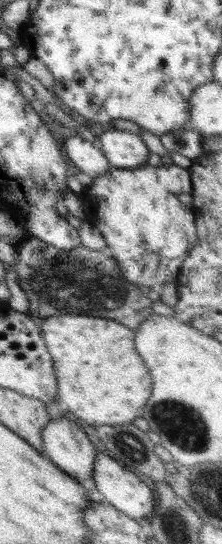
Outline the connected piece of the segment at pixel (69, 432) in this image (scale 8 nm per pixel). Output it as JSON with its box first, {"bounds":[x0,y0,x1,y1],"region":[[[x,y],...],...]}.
{"bounds":[42,416,99,483],"region":[[[65,416],[57,420],[50,420],[43,430],[42,442],[44,455],[55,466],[59,466],[65,474],[68,474],[69,478],[83,483],[84,480],[87,480],[92,475],[95,456],[99,452],[74,421],[69,421]]]}

